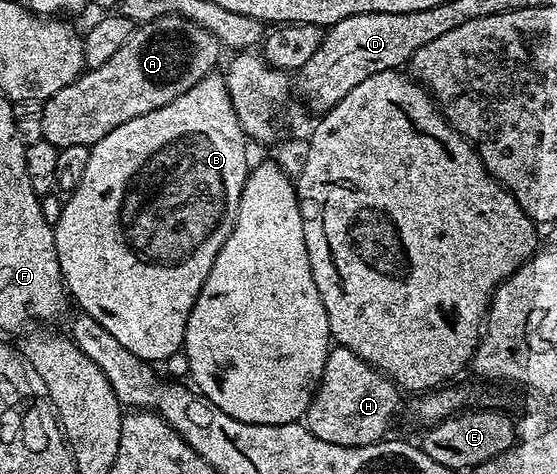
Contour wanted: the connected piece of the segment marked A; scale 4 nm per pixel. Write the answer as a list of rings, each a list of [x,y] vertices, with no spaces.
[[[161,16],[147,24],[140,24],[131,32],[128,42],[108,58],[98,68],[83,71],[72,83],[64,86],[64,90],[56,90],[41,105],[42,132],[41,139],[47,140],[53,148],[67,148],[68,146],[93,146],[104,138],[104,134],[112,134],[116,126],[124,126],[137,116],[148,114],[152,110],[160,110],[160,106],[168,106],[180,94],[190,89],[201,76],[211,75],[214,63],[218,60],[220,45],[200,26],[188,22],[179,16]]]

